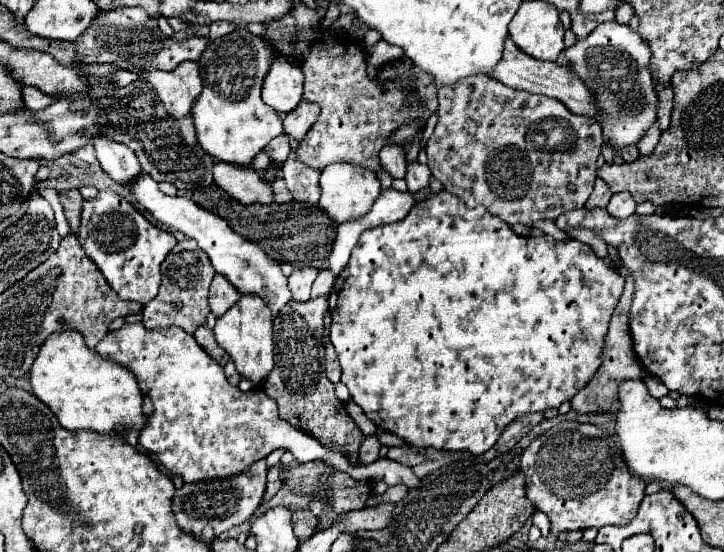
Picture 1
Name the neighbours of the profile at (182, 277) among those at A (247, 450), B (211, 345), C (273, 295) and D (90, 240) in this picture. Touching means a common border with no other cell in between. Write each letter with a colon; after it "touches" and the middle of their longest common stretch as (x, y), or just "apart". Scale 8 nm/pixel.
A: touches (166, 327)
B: touches (197, 326)
C: touches (203, 251)
D: touches (160, 273)

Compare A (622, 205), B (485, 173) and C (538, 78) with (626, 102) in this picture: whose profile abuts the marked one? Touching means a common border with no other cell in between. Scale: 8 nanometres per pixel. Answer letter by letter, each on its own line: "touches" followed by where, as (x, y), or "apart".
A: apart
B: touches (600, 128)
C: touches (586, 88)

